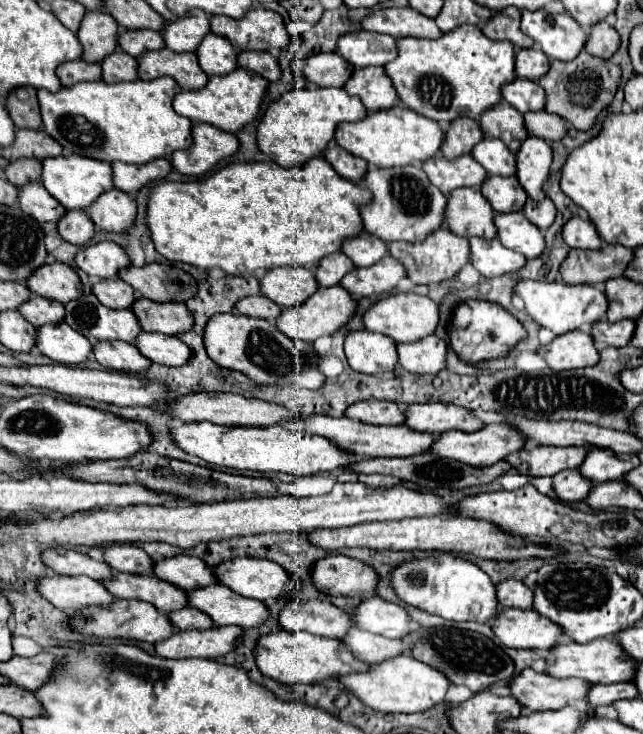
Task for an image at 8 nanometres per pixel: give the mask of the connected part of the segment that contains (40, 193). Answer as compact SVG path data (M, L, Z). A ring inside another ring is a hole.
M37 182L19 188L19 206L37 222L59 222L61 216L65 216L65 208L61 208Z

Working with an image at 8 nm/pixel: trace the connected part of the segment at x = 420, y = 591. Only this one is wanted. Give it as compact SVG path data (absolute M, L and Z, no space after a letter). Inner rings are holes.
M451 554L411 560L411 562L397 566L393 572L393 588L397 596L409 606L423 608L429 614L437 614L453 622L473 620L481 624L491 624L501 612L497 590L491 578L481 568L477 568L473 562L451 556Z

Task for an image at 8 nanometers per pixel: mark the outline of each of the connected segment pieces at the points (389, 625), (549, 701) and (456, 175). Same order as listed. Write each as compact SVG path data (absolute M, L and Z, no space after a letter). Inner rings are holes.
M379 596L363 600L353 612L353 618L357 628L387 638L405 638L413 630L413 620L407 608Z
M525 668L517 678L511 680L509 688L511 688L511 694L529 710L561 710L565 708L571 700L585 700L585 692L589 692L593 684L591 682L585 682L585 680L579 680L579 678L565 678L565 680L559 680L559 678L553 678L549 674L543 674L543 672L535 672L533 668Z
M435 156L423 164L423 170L445 196L457 188L481 188L487 180L485 168L481 168L473 156L461 156L455 160Z

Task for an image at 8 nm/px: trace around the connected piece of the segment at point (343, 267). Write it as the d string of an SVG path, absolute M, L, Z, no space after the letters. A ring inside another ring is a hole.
M341 252L331 254L331 256L325 256L321 260L321 264L315 268L317 284L323 286L323 288L337 286L341 282L341 278L353 270L353 266L355 264L345 254L341 254Z

